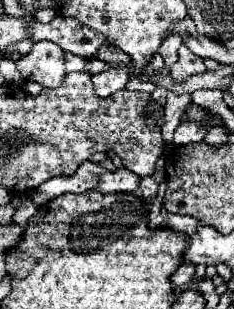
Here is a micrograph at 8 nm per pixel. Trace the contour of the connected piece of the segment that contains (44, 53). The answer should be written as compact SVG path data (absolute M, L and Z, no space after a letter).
M39 41L34 44L30 53L24 55L17 63L22 77L26 81L38 82L42 87L60 87L66 77L64 55L56 43Z

